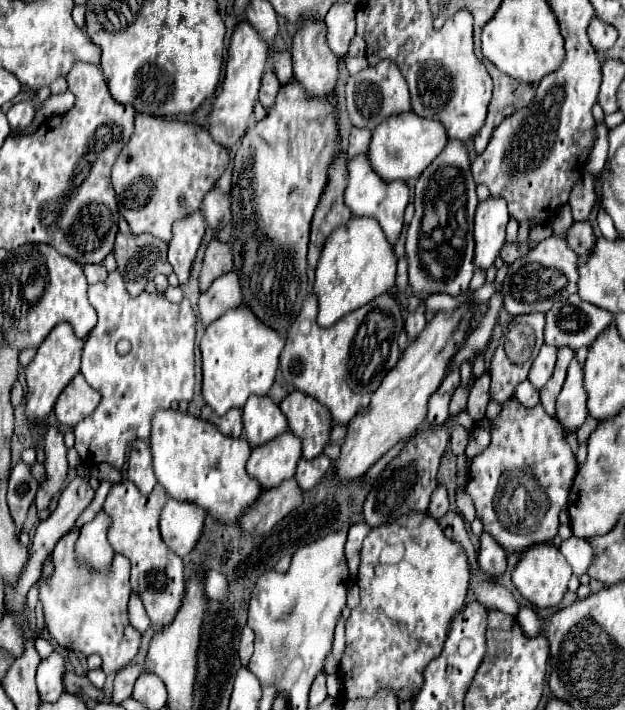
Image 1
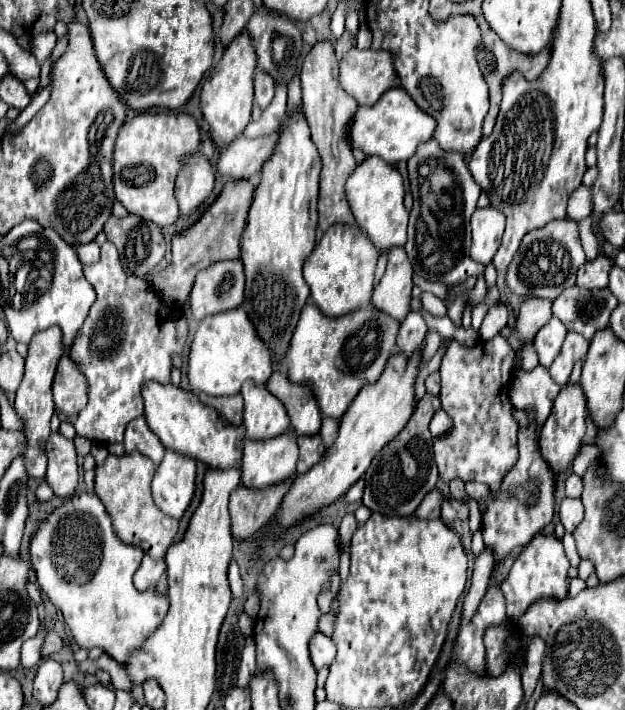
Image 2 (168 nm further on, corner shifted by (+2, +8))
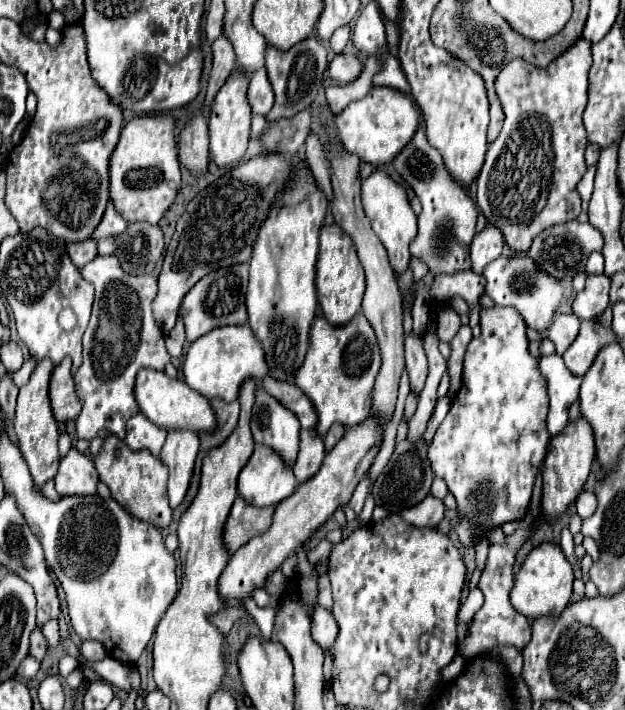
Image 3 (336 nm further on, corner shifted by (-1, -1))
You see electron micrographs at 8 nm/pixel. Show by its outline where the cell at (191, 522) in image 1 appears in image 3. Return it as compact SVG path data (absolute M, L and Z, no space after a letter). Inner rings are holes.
M168 432L168 440L162 448L160 460L168 468L168 502L170 508L178 508L190 488L194 460L200 448L200 438L192 432Z

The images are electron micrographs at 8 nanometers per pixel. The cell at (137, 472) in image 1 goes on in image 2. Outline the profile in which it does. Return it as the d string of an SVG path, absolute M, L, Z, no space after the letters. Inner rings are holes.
M139 417L127 425L123 445L125 445L127 453L141 451L143 455L153 459L155 463L159 463L163 459L163 453L165 453L163 443L159 443L159 437L149 429L145 417Z

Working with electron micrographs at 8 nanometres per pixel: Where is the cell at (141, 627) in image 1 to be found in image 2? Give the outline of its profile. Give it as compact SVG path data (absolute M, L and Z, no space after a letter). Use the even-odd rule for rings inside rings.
M145 555L143 557L143 563L141 567L137 569L135 577L133 577L133 583L137 589L149 589L151 585L157 583L157 579L165 573L165 559L153 559L151 555Z

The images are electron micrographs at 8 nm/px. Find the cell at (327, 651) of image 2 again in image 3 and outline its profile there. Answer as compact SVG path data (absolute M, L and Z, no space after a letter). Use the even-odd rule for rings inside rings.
M318 604L314 608L314 616L312 616L312 638L324 652L330 652L338 638L338 626L336 626L332 612L324 610Z

